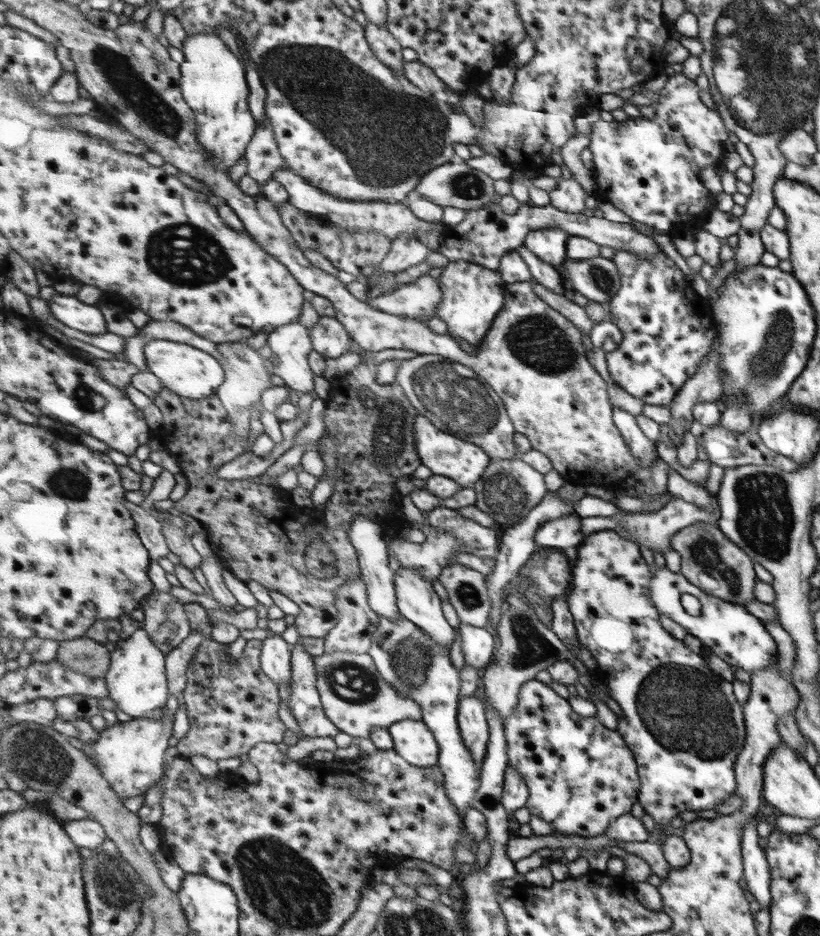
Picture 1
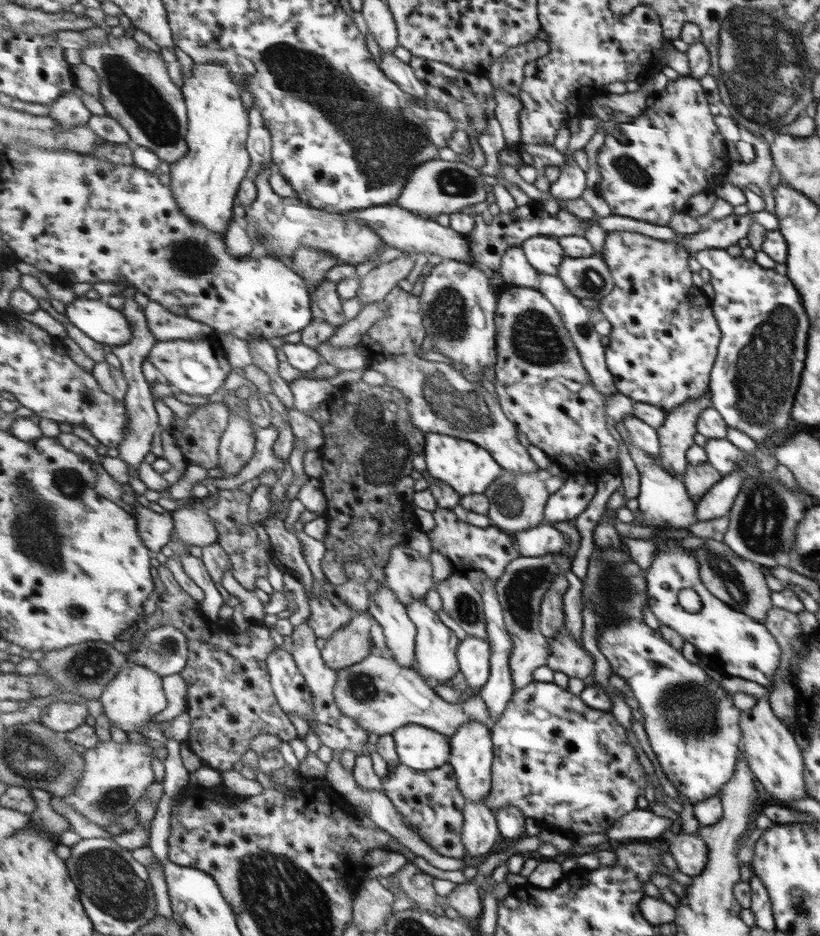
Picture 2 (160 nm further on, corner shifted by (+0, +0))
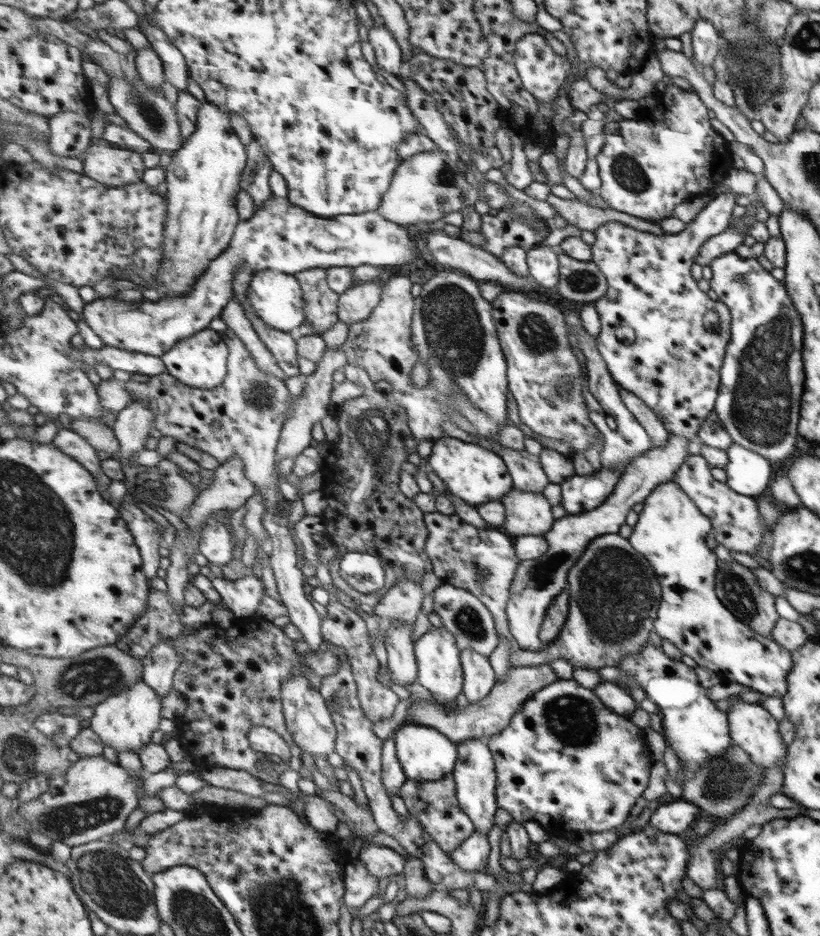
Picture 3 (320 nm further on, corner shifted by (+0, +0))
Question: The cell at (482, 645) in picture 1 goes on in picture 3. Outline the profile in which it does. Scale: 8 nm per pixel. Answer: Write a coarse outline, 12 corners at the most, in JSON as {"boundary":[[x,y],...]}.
{"boundary":[[462,651],[464,694],[477,704],[497,684],[490,658]]}

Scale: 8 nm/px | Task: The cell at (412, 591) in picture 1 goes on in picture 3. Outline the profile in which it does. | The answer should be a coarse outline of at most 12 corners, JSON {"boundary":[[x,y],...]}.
{"boundary":[[443,627],[415,643],[417,682],[447,704],[464,692],[462,650]]}

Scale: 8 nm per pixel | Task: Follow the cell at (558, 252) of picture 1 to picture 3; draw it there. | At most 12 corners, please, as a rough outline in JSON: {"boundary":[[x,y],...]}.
{"boundary":[[555,246],[528,252],[530,276],[545,288],[558,286],[561,273]]}

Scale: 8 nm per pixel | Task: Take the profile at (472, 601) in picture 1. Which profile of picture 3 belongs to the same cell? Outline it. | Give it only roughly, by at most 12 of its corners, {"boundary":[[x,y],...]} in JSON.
{"boundary":[[446,583],[433,611],[462,651],[499,646],[494,615],[469,590]]}

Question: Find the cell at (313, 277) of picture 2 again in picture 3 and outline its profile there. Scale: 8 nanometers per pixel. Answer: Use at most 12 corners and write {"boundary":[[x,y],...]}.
{"boundary":[[327,268],[304,270],[306,321],[323,335],[340,321],[341,295]]}

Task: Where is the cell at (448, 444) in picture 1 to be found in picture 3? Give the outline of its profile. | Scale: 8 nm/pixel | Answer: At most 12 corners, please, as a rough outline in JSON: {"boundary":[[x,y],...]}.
{"boundary":[[434,440],[428,467],[473,507],[501,501],[514,479],[501,456]]}

